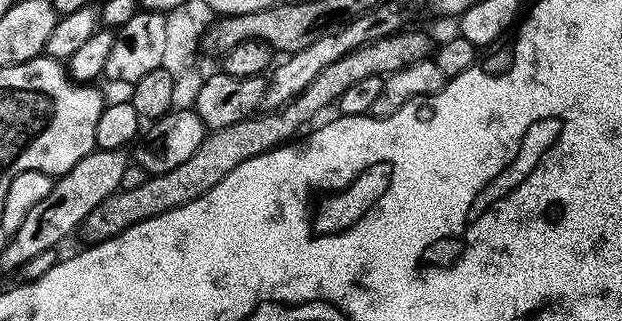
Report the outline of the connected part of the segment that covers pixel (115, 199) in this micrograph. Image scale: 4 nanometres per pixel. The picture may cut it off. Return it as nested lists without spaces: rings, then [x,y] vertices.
[[[402,28],[396,33],[383,39],[375,39],[375,43],[367,43],[351,55],[343,55],[343,59],[335,59],[335,63],[330,63],[303,87],[303,91],[295,99],[291,99],[282,109],[273,112],[261,111],[252,117],[243,119],[239,123],[231,123],[231,127],[214,129],[206,132],[203,143],[199,143],[199,151],[191,155],[191,159],[186,159],[180,167],[174,167],[172,171],[163,171],[146,176],[139,187],[130,189],[118,189],[111,194],[87,219],[83,219],[79,230],[79,237],[89,245],[98,245],[100,241],[111,239],[127,227],[135,227],[135,223],[143,223],[155,215],[163,215],[175,207],[183,207],[183,203],[191,203],[215,183],[219,183],[239,163],[247,159],[255,159],[255,155],[263,155],[267,151],[277,148],[279,145],[292,142],[293,137],[312,117],[317,117],[328,105],[332,106],[347,91],[347,87],[352,87],[355,83],[360,83],[363,79],[368,79],[370,75],[386,78],[395,71],[403,71],[403,67],[411,67],[411,63],[428,61],[435,52],[435,41],[432,41],[421,29]]]

